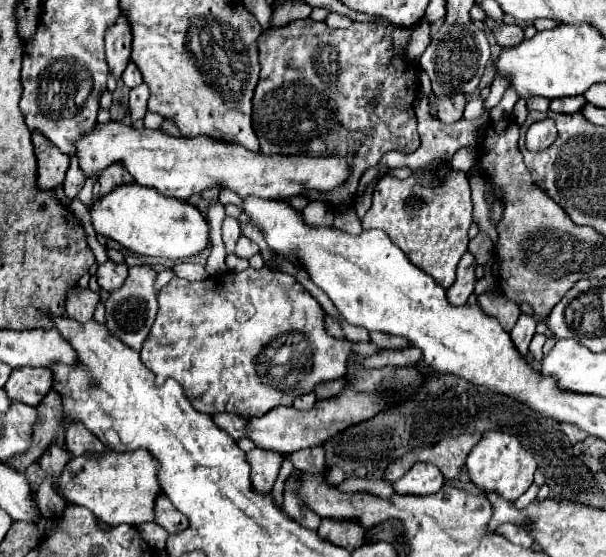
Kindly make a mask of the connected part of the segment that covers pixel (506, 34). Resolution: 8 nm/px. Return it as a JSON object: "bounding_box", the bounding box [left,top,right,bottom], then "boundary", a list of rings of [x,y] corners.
{"bounding_box":[484,17,524,47],"boundary":[[[486,17],[484,25],[494,33],[500,47],[514,47],[514,45],[520,45],[524,39],[524,31],[516,23],[500,23],[500,21],[494,21],[492,17]]]}

